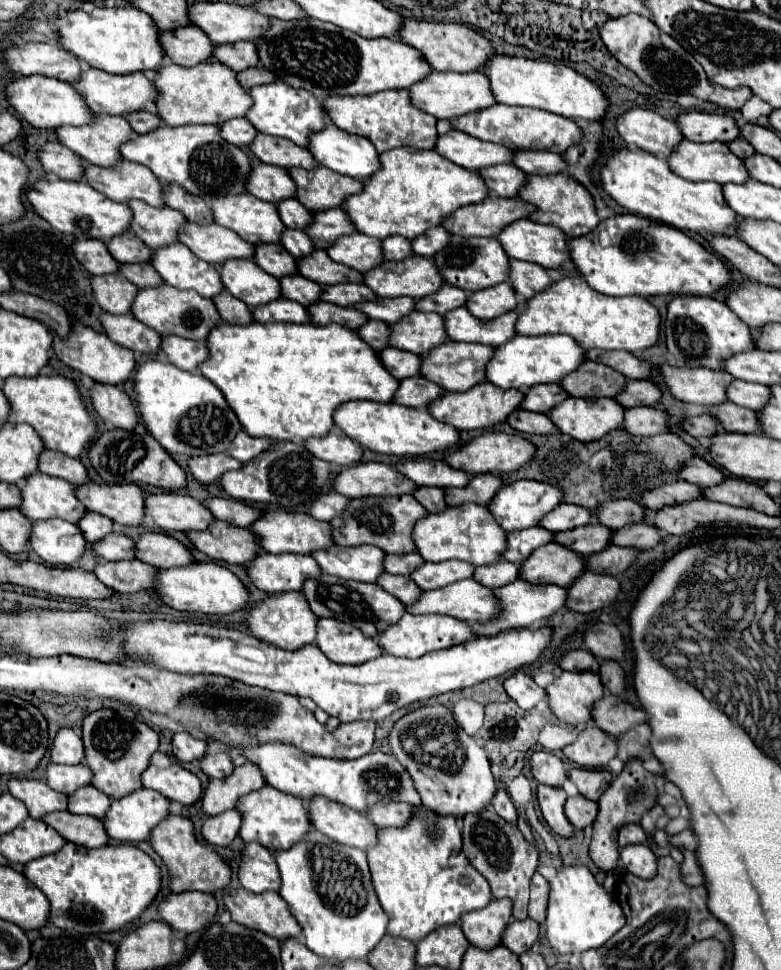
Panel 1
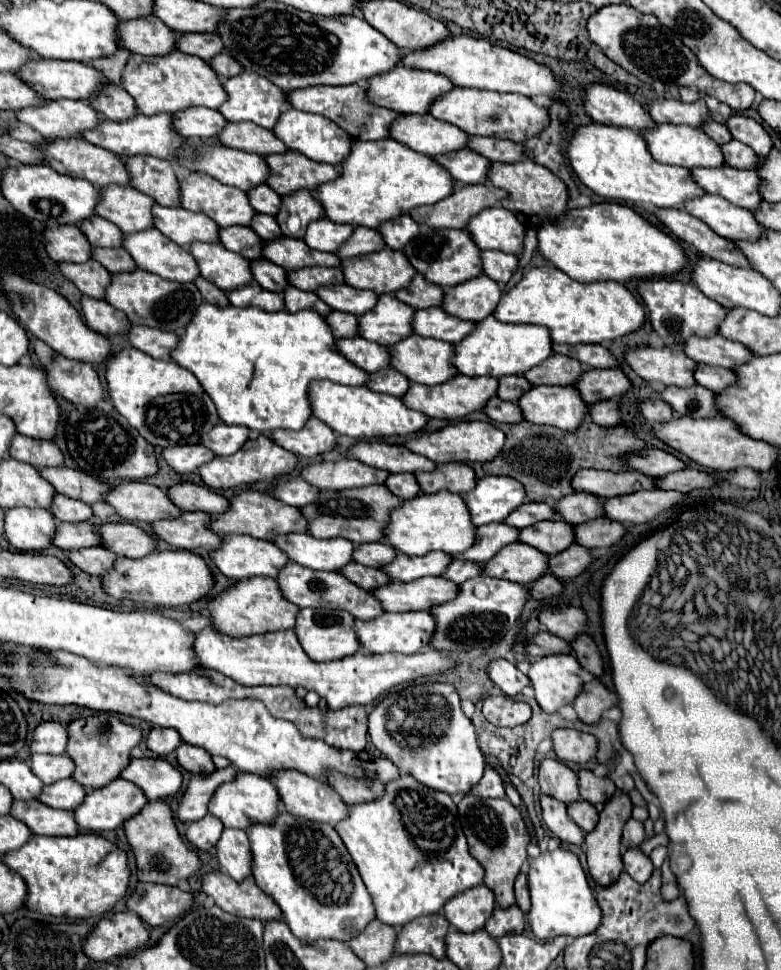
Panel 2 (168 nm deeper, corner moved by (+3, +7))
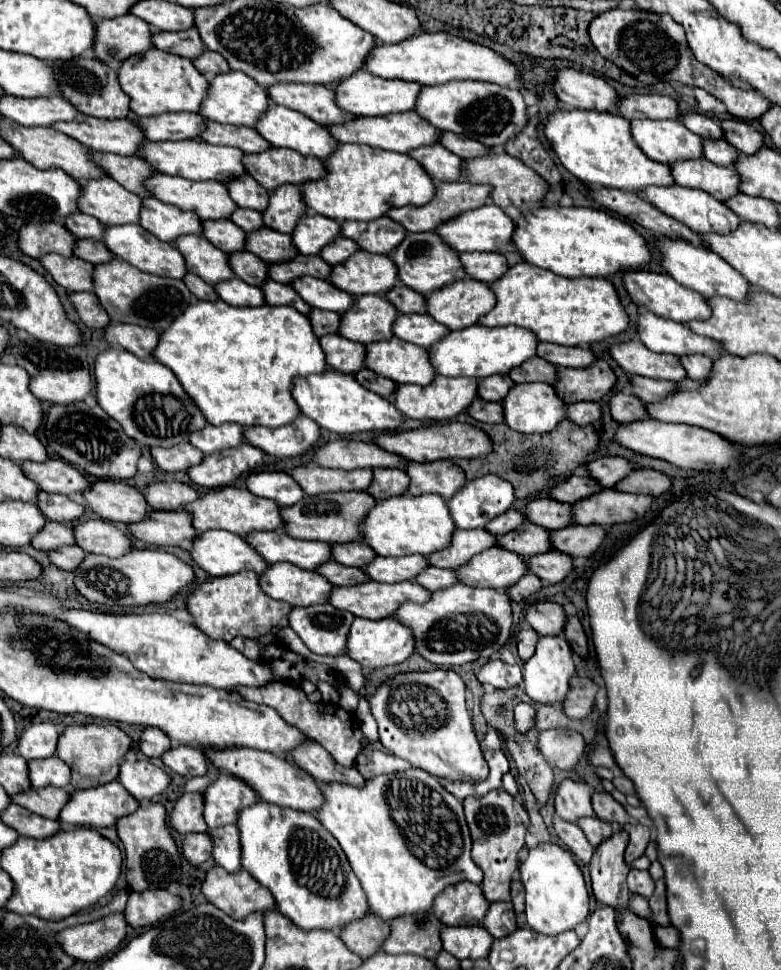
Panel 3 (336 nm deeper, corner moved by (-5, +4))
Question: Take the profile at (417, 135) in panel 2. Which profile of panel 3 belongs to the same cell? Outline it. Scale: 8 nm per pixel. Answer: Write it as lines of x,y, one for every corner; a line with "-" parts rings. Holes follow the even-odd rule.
416,111
394,113
394,115
384,115
384,117
356,117
348,123
324,125
324,127
328,129
328,133
332,133
336,137
338,143
360,143
360,145
386,149
386,151
398,151
398,153
406,153
406,151
418,149
422,145
432,145
438,141
438,137
442,133
440,129
428,125
428,121
424,121
420,115
416,115

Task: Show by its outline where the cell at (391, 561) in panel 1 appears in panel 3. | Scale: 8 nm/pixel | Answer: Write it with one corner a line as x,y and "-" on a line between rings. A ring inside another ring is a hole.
362,541
332,545
332,559
342,565
362,567
362,565
370,563
374,557
376,557
376,553
372,549
368,549
368,545
364,545

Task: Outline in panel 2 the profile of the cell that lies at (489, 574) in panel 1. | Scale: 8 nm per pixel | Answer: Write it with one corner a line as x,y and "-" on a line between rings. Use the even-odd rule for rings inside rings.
454,560
448,570
444,572
444,578
460,584
460,582
466,582
468,578
476,578
476,576
482,576
484,572
480,570
482,564
478,562
468,562
468,560

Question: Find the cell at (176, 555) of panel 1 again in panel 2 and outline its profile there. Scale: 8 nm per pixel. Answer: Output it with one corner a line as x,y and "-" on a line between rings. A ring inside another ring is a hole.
112,522
100,528
104,546
126,558
144,558
156,550
156,538
130,522

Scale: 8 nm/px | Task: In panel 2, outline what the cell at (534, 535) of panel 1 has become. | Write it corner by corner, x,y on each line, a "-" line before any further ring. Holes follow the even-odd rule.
504,522
480,526
478,534
476,534
476,544
470,550
466,550
464,554
454,554
454,558
464,558
464,560
484,564
484,562
488,562
488,558
494,558
500,548
516,542
518,534
520,534
520,530
516,530
514,526
508,526

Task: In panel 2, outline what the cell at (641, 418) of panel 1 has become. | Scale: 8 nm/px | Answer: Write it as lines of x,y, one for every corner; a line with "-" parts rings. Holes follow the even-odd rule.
604,400
604,402
594,404
590,410
590,420
594,420
600,426
608,426
608,428
620,426
624,422
620,414
620,406
614,400

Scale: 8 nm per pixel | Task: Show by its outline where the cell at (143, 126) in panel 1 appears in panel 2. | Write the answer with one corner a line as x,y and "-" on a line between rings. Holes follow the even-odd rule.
106,86
98,96
90,98
90,104
108,120
130,120
138,114
134,98
122,86

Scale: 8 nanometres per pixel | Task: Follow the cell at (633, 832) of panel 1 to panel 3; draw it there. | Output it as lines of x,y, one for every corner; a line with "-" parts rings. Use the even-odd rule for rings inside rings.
628,825
626,827
628,831
628,847
626,847
626,863
630,865
634,859
638,859
640,855
644,855
644,849
646,845
650,843
650,829
644,827
644,825

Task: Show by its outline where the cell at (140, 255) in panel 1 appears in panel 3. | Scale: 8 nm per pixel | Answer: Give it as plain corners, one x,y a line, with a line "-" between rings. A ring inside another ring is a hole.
80,211
72,213
72,217
66,217
64,227
74,237
80,237
80,239
102,239
102,231
104,231
104,225
96,217
84,215

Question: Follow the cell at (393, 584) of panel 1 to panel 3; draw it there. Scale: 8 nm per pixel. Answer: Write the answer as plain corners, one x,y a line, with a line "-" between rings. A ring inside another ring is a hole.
328,561
328,565
320,565
320,569
314,571
328,579
332,585
358,585
368,581
368,575
364,575
364,571
358,567
346,567
336,561

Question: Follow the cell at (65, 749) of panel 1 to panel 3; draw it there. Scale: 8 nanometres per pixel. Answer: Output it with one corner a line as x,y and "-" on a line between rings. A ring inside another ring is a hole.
36,723
24,727
18,739
18,753
30,761
30,759
44,759
52,757
56,753
58,743
58,729
52,723

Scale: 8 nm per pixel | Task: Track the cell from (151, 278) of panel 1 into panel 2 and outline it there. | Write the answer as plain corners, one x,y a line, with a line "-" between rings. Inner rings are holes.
94,248
92,258
106,266
112,274
138,270
136,262
132,262
132,256
124,248

